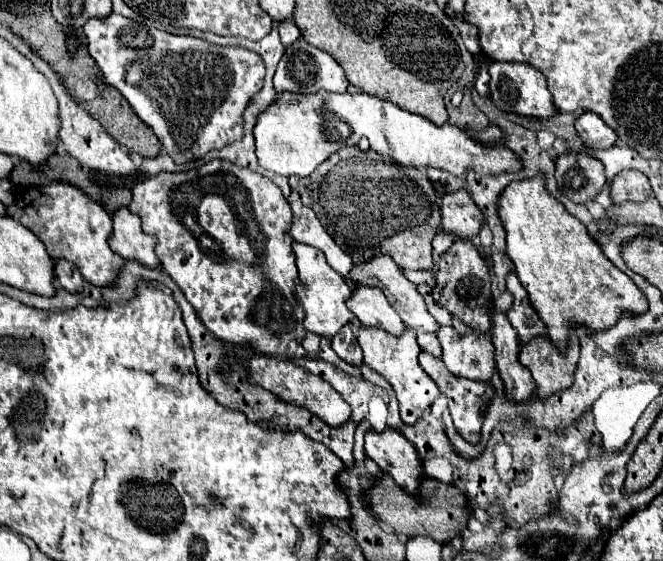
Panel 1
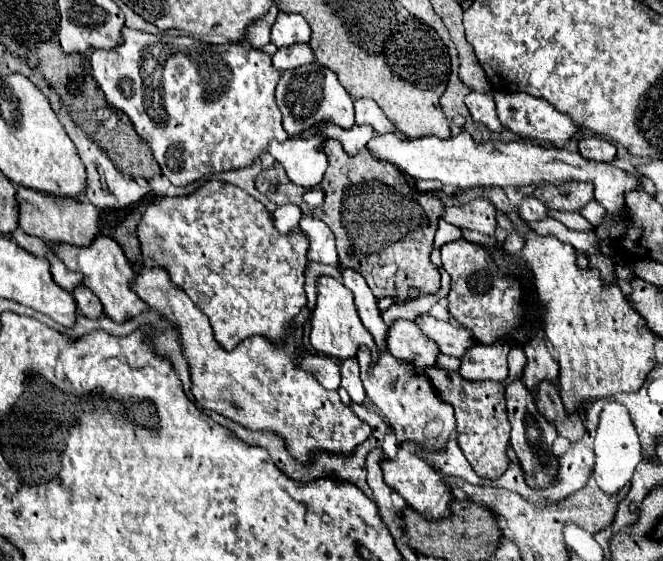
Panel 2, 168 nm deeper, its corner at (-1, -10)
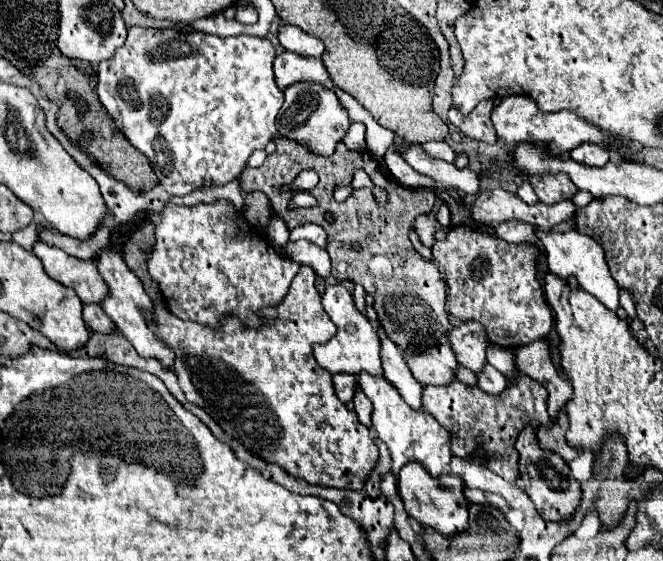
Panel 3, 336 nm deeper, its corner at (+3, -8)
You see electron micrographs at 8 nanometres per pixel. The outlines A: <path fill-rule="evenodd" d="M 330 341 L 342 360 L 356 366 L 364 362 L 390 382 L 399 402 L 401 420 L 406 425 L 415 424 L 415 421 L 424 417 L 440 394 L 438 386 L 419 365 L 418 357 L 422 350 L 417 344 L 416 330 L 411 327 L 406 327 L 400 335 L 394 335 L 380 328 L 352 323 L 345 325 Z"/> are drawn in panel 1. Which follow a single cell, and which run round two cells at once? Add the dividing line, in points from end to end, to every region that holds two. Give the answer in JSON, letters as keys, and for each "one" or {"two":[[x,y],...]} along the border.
{"A":{"two":[[351,325],[350,328],[362,353],[363,361]]}}

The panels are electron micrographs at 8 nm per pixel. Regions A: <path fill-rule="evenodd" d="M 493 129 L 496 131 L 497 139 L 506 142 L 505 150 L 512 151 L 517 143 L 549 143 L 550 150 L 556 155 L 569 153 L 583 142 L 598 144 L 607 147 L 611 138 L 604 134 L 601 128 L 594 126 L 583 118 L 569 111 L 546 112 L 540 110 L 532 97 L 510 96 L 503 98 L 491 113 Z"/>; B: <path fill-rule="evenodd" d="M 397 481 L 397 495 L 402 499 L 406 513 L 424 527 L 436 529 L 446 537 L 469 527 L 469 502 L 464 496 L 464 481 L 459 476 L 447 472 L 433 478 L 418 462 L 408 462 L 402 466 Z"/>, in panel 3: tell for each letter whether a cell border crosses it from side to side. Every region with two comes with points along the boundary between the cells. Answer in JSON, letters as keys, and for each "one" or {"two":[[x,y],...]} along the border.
{"A":"one","B":"one"}

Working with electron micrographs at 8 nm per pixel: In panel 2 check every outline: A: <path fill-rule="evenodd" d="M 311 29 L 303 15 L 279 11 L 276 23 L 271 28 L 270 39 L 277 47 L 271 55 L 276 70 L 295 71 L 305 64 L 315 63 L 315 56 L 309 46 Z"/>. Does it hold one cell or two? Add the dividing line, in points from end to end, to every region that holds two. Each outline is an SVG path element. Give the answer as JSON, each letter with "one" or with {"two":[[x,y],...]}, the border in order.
{"A":{"two":[[308,45],[301,43],[293,46],[277,47]]}}

